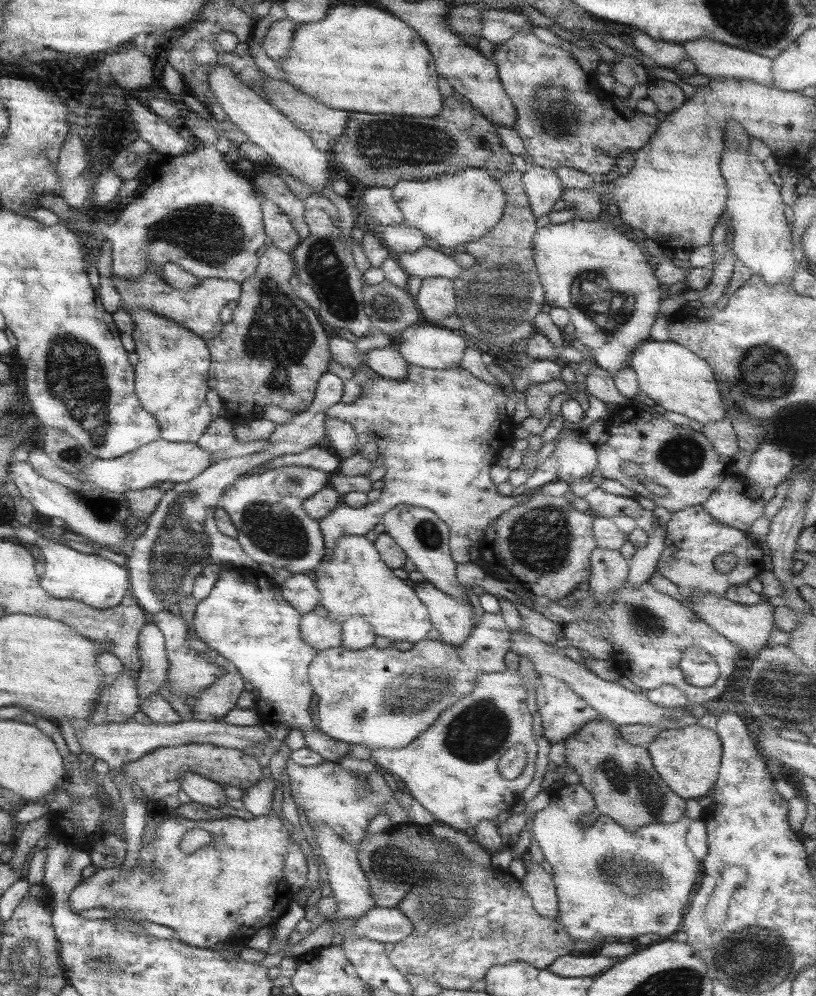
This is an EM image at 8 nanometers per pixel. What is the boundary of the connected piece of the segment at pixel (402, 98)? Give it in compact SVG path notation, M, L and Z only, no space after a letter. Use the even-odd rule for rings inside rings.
M345 4L333 5L323 20L300 24L295 30L288 55L278 62L286 82L308 92L308 96L312 94L312 98L326 106L348 112L436 116L442 111L443 96L439 92L439 75L434 68L432 53L405 22L384 9Z

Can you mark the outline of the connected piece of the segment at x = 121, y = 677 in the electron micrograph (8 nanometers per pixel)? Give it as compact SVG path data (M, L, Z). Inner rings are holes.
M122 670L104 690L101 700L105 705L106 722L122 724L125 718L133 720L134 714L141 710L135 680L128 670Z

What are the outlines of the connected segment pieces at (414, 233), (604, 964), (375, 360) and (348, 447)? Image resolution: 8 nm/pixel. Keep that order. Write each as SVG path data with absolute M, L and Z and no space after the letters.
M405 223L386 226L384 232L377 235L393 254L416 252L421 248L433 245L421 230L409 227Z
M564 955L556 958L548 969L562 978L596 977L611 966L622 962L626 957L628 956L612 958L596 955Z
M395 346L375 348L365 355L365 364L381 378L390 380L404 380L409 376L409 365L401 357Z
M327 418L324 423L327 445L340 460L347 459L357 452L357 434L355 428L346 421Z

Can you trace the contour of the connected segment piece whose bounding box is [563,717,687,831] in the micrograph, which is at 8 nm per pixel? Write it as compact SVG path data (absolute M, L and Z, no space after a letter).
M600 717L597 721L587 722L571 737L565 738L563 742L564 760L580 776L579 783L593 796L595 811L609 816L626 830L636 830L652 821L658 823L676 822L685 816L687 812L686 800L674 794L665 785L653 767L647 746L626 742L620 734L619 728L609 720Z

